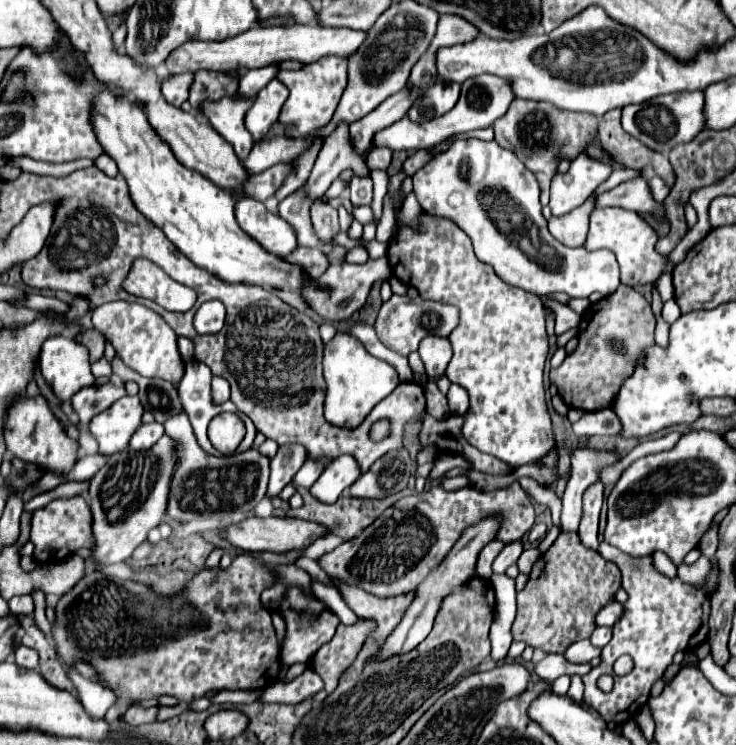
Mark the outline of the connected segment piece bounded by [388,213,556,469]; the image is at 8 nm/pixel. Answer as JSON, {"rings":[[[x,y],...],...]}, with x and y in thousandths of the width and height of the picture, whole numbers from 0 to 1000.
{"rings":[[[579,286],[573,289],[573,305],[568,310],[554,305],[538,310],[538,318],[527,332],[527,350],[533,366],[552,383],[568,388],[571,399],[603,404],[625,415],[625,436],[611,447],[617,479],[606,495],[606,506],[611,514],[628,517],[639,530],[639,549],[628,570],[628,587],[649,605],[690,621],[696,630],[739,616],[742,608],[753,603],[755,587],[736,514],[739,487],[745,479],[745,450],[739,442],[742,417],[731,396],[685,380],[666,356],[652,353],[644,345],[641,326],[625,305],[609,294],[590,294]]]}

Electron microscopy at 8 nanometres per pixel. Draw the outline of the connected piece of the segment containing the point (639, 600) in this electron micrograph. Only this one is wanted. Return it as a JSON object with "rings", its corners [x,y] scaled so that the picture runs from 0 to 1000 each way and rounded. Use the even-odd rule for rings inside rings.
{"rings":[[[821,726],[815,729],[813,742],[821,750],[834,753],[840,758],[845,769],[845,791],[851,791],[853,804],[848,809],[845,828],[834,836],[832,860],[823,868],[818,868],[815,893],[791,909],[793,944],[810,952],[823,970],[848,973],[878,946],[883,922],[902,906],[918,874],[938,874],[938,868],[943,871],[948,863],[959,858],[962,850],[957,847],[957,839],[965,826],[965,804],[976,788],[976,756],[973,750],[967,750],[967,764],[954,785],[938,785],[924,780],[921,774],[910,777],[899,772],[889,761],[886,745],[878,745],[872,750],[845,745],[845,740],[840,740],[837,734],[829,734]],[[840,879],[856,879],[861,887],[861,898],[848,909],[840,909],[832,901],[832,890],[840,885]],[[815,906],[834,909],[834,925],[829,930],[818,930],[810,922],[810,914]]]}

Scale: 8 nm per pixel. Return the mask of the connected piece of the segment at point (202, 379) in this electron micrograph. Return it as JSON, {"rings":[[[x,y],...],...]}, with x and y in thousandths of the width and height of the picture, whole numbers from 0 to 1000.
{"rings":[[[261,485],[253,490],[242,528],[245,528],[253,554],[258,560],[258,568],[261,568],[261,576],[264,576],[264,584],[266,584],[272,600],[280,603],[285,611],[302,611],[283,592],[283,584],[280,584],[283,568],[288,565],[288,560],[293,560],[302,552],[323,554],[323,549],[315,541],[291,541],[288,525],[285,525],[285,511],[288,511],[285,495],[277,487]]]}

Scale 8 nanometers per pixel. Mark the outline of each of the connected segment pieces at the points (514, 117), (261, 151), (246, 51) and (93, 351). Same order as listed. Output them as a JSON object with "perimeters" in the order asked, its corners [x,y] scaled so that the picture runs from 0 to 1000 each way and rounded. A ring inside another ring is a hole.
{"perimeters":[[[[701,133],[690,152],[671,165],[674,189],[685,200],[701,203],[709,219],[728,235],[734,246],[734,272],[745,275],[747,264],[747,243],[758,230],[758,211],[780,213],[791,205],[791,197],[802,192],[802,187],[813,187],[813,160],[802,152],[777,152],[769,146],[758,146],[742,136],[715,136]]],[[[367,184],[345,195],[337,213],[329,216],[334,232],[348,235],[361,230],[372,219],[391,219],[394,213],[405,211],[418,197],[416,187],[386,187],[386,184]]],[[[397,34],[397,36],[342,36],[329,47],[318,47],[304,55],[255,55],[247,63],[231,71],[226,82],[231,98],[253,98],[253,95],[315,95],[323,90],[351,93],[367,87],[372,82],[402,79],[410,85],[424,85],[440,74],[462,74],[473,77],[481,71],[489,58],[497,52],[495,42],[481,39],[454,39],[435,34]]],[[[114,442],[114,447],[103,452],[103,458],[109,458],[111,463],[117,460],[117,466],[122,468],[122,485],[133,485],[141,477],[141,452],[130,442]]]]}

